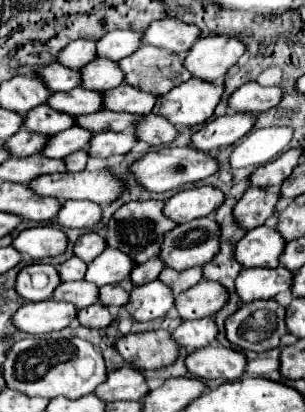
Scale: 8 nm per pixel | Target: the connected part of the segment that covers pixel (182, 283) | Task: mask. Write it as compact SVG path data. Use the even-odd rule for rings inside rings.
M165 267L161 271L159 277L167 287L171 287L171 291L175 295L191 289L193 285L197 285L203 279L203 269L201 267L193 267L193 269L185 269L185 271L175 271L171 267Z

